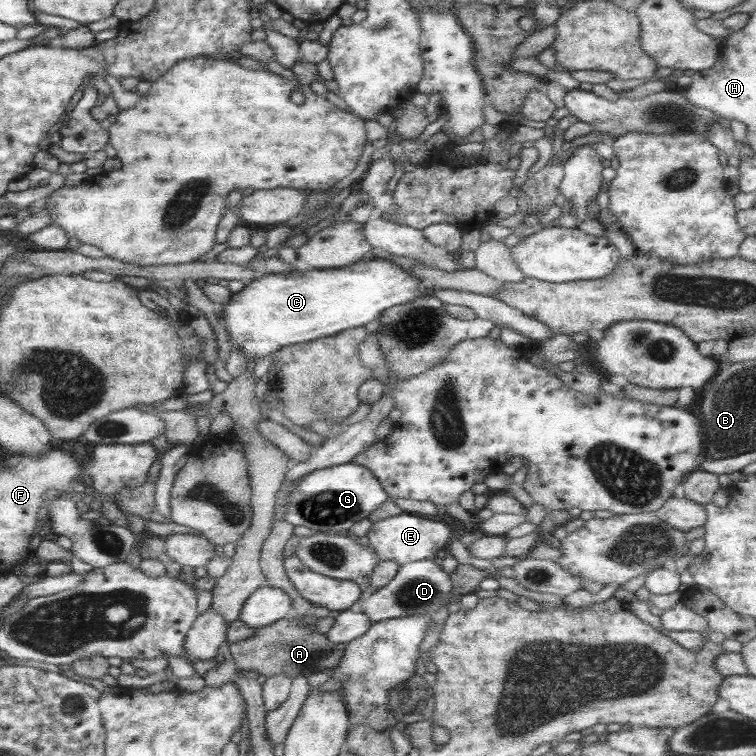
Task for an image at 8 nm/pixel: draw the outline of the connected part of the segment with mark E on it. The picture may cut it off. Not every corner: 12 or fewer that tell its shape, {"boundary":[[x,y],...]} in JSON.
{"boundary":[[402,512],[365,538],[379,561],[438,561],[455,520]]}

